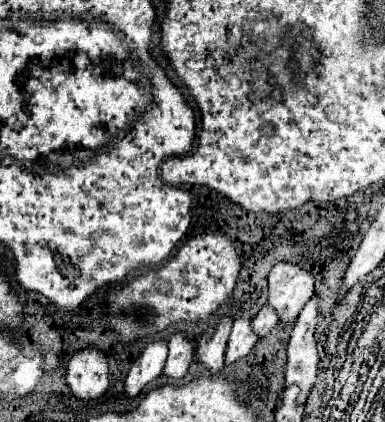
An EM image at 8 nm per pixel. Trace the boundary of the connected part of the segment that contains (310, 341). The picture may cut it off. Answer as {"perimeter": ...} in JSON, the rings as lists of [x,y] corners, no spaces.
{"perimeter":[[[314,294],[304,306],[290,334],[288,342],[288,362],[286,362],[286,386],[298,384],[302,388],[300,400],[304,402],[310,394],[310,388],[316,382],[318,350],[316,350],[316,318],[318,318],[320,296]]]}

